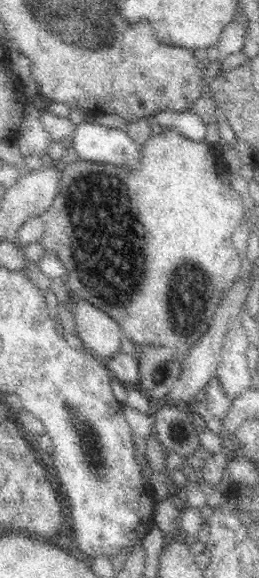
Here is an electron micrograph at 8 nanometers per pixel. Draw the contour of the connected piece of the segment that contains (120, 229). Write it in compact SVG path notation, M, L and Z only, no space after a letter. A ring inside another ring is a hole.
M166 129L162 134L154 134L145 145L141 146L143 163L141 169L119 169L111 165L97 165L87 161L77 160L67 165L61 179L59 195L55 197L51 209L47 209L40 216L44 224L44 233L41 238L45 252L52 253L59 261L63 262L67 270L66 287L72 294L73 299L83 299L92 303L97 309L108 313L123 330L124 337L128 338L136 347L148 345L149 347L164 347L175 358L181 372L184 371L185 363L191 349L207 335L209 325L223 294L228 292L241 274L241 257L233 244L233 233L238 229L243 219L243 203L239 194L233 190L229 182L227 170L220 163L219 152L216 144L209 141L191 141L183 137L177 129Z

